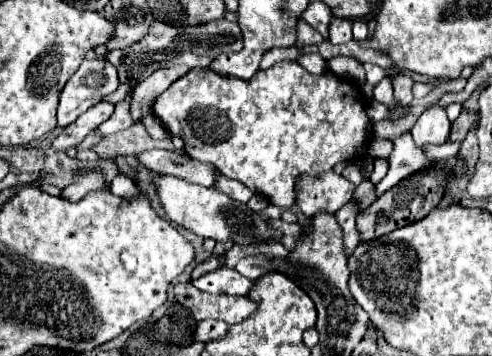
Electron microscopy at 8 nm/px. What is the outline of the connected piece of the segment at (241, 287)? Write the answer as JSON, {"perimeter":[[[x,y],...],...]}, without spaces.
{"perimeter":[[[228,266],[210,272],[198,280],[192,280],[192,286],[208,294],[234,294],[234,296],[244,296],[252,288],[248,278],[244,278],[238,270],[232,270]]]}

